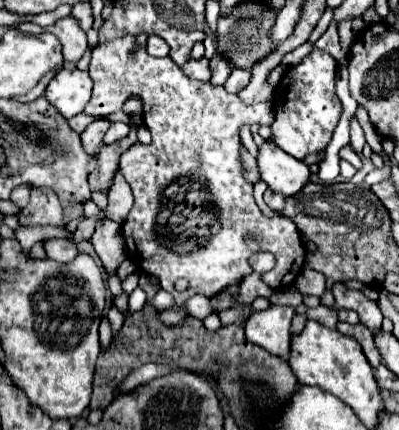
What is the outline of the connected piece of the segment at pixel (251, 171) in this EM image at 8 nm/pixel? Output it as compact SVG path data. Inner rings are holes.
M242 149L242 161L246 165L246 179L256 183L258 181L258 163L256 163L256 159L246 149Z

